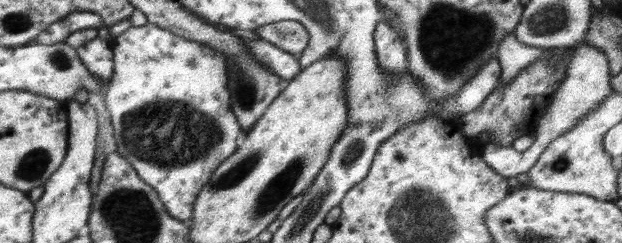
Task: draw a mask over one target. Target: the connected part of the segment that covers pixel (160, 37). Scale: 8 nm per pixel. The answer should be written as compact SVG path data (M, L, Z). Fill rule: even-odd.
M149 22L144 26L132 25L113 38L111 45L114 69L106 90L116 151L127 159L143 182L157 191L166 211L173 218L188 223L199 191L213 171L238 149L244 136L231 108L224 54Z

